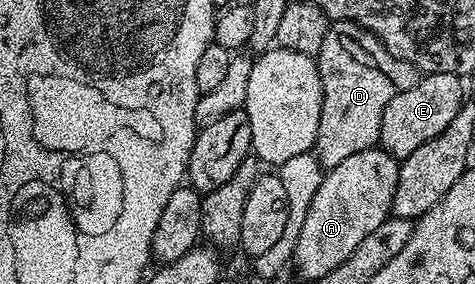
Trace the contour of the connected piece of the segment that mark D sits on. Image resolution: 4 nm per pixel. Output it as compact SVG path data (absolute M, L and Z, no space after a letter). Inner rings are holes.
M347 20L328 23L325 42L321 42L321 50L317 54L317 63L323 87L323 105L313 155L324 169L329 169L337 166L337 162L345 162L345 158L379 144L381 118L385 114L385 106L389 106L389 102L393 102L397 94L417 86L421 73L407 60L394 57L368 29Z

